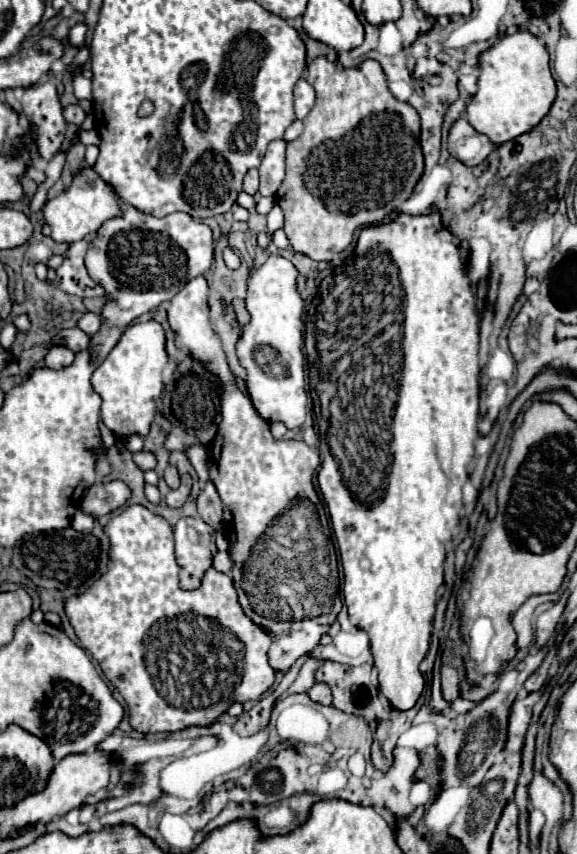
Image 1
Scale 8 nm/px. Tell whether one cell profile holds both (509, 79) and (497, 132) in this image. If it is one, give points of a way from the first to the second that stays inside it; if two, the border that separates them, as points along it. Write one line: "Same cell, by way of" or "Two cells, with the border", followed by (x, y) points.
Same cell, by way of (506, 106)

